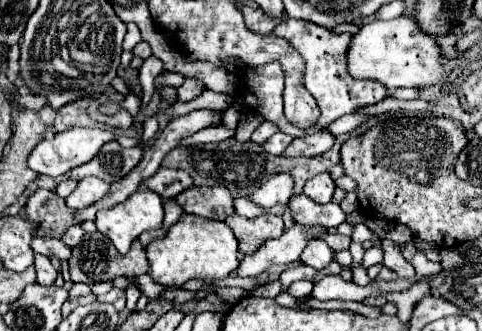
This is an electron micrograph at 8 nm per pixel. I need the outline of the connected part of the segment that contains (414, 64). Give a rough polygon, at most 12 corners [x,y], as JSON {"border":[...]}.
{"border":[[412,18],[374,20],[346,52],[356,80],[424,88],[440,48]]}

